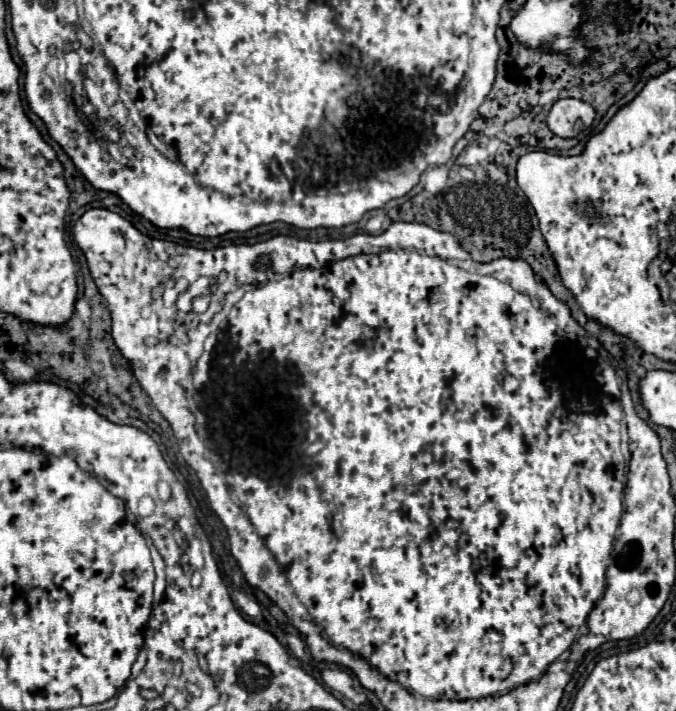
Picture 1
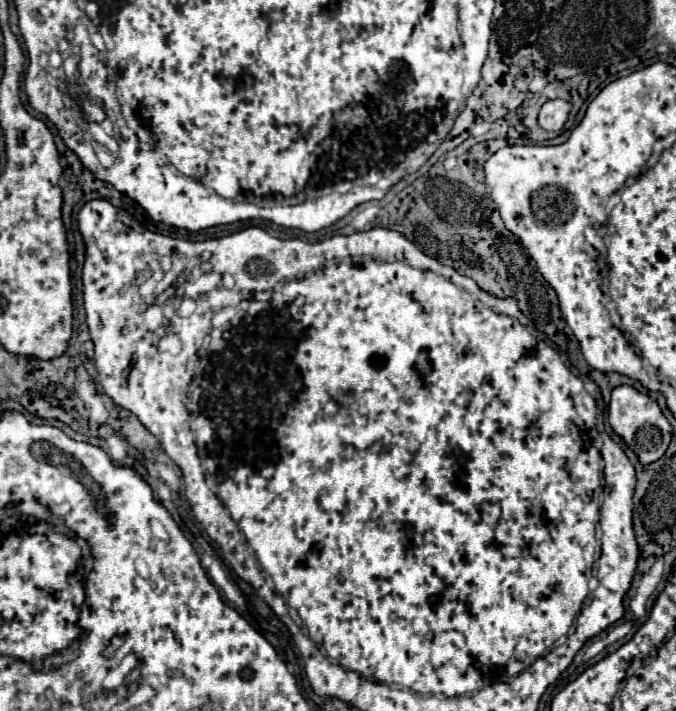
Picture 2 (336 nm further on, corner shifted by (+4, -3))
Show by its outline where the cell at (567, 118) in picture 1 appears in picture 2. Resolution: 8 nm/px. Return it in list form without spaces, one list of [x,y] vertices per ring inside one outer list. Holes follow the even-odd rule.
[[[552,99],[552,101],[542,105],[538,123],[546,131],[556,131],[558,133],[564,127],[564,123],[566,123],[568,113],[570,113],[570,103],[568,101],[564,101],[564,99]]]

